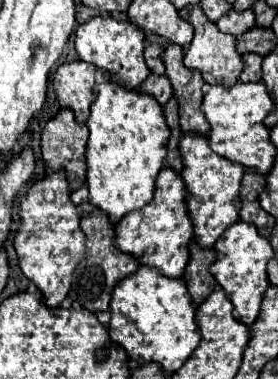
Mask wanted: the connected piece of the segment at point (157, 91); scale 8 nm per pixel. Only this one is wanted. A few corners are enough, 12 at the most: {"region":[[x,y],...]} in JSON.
{"region":[[165,75],[145,79],[139,91],[153,95],[161,105],[173,95]]}

